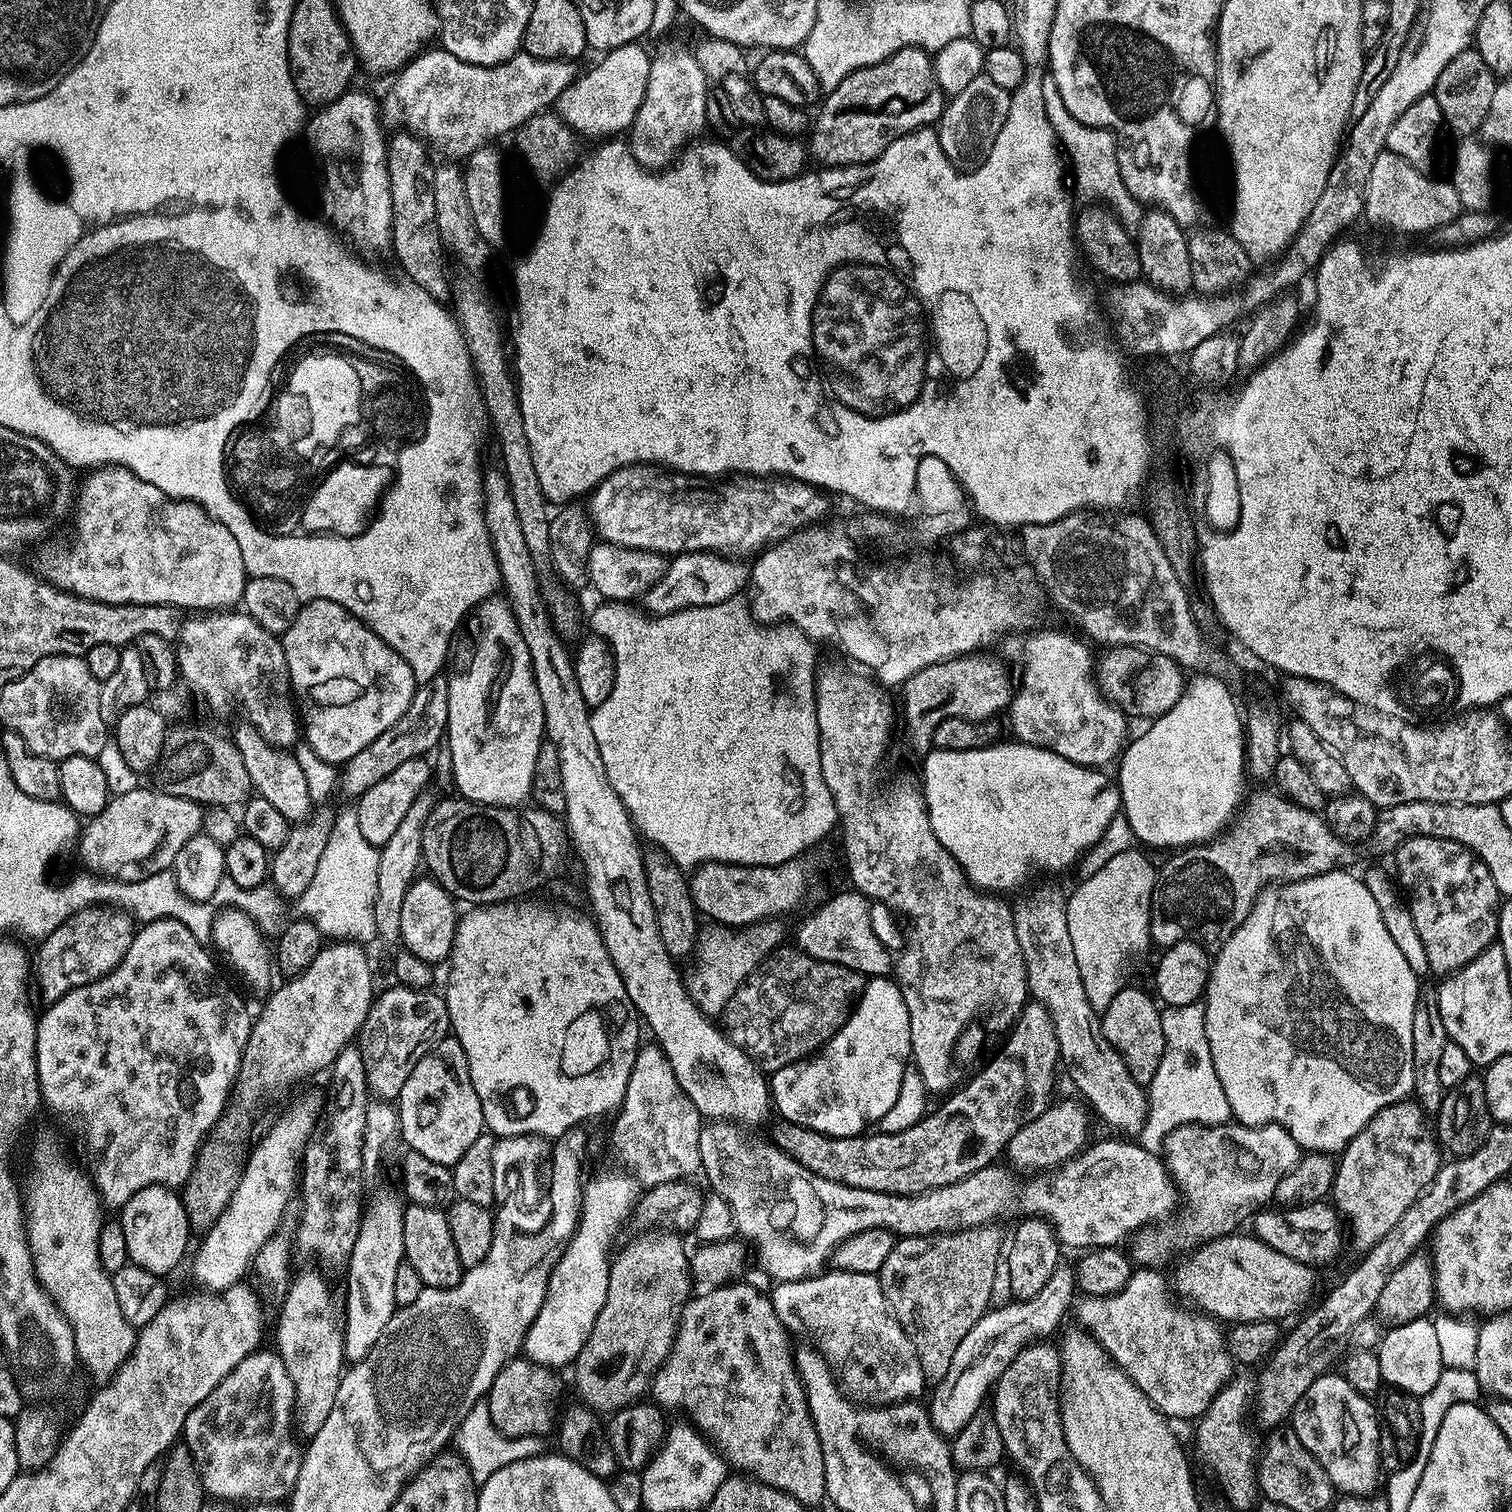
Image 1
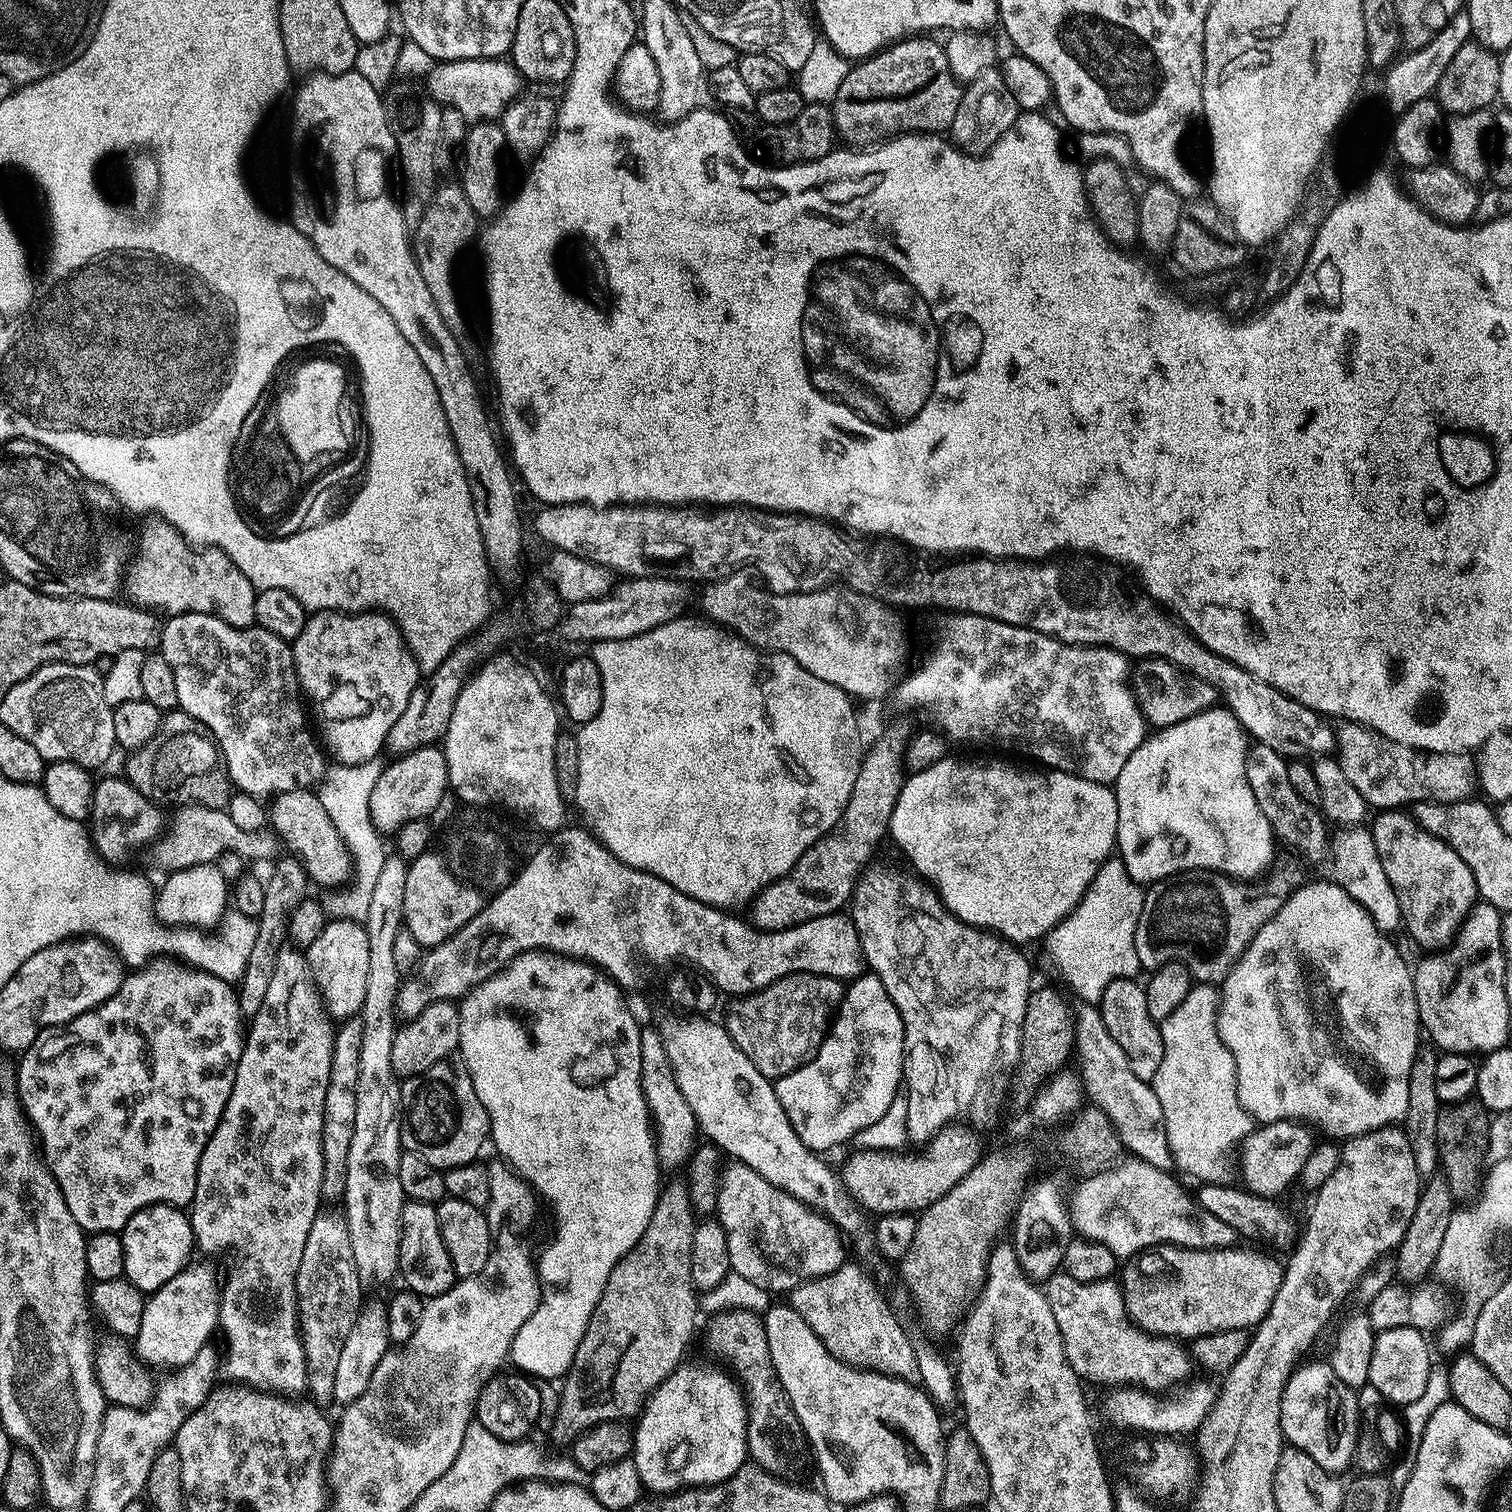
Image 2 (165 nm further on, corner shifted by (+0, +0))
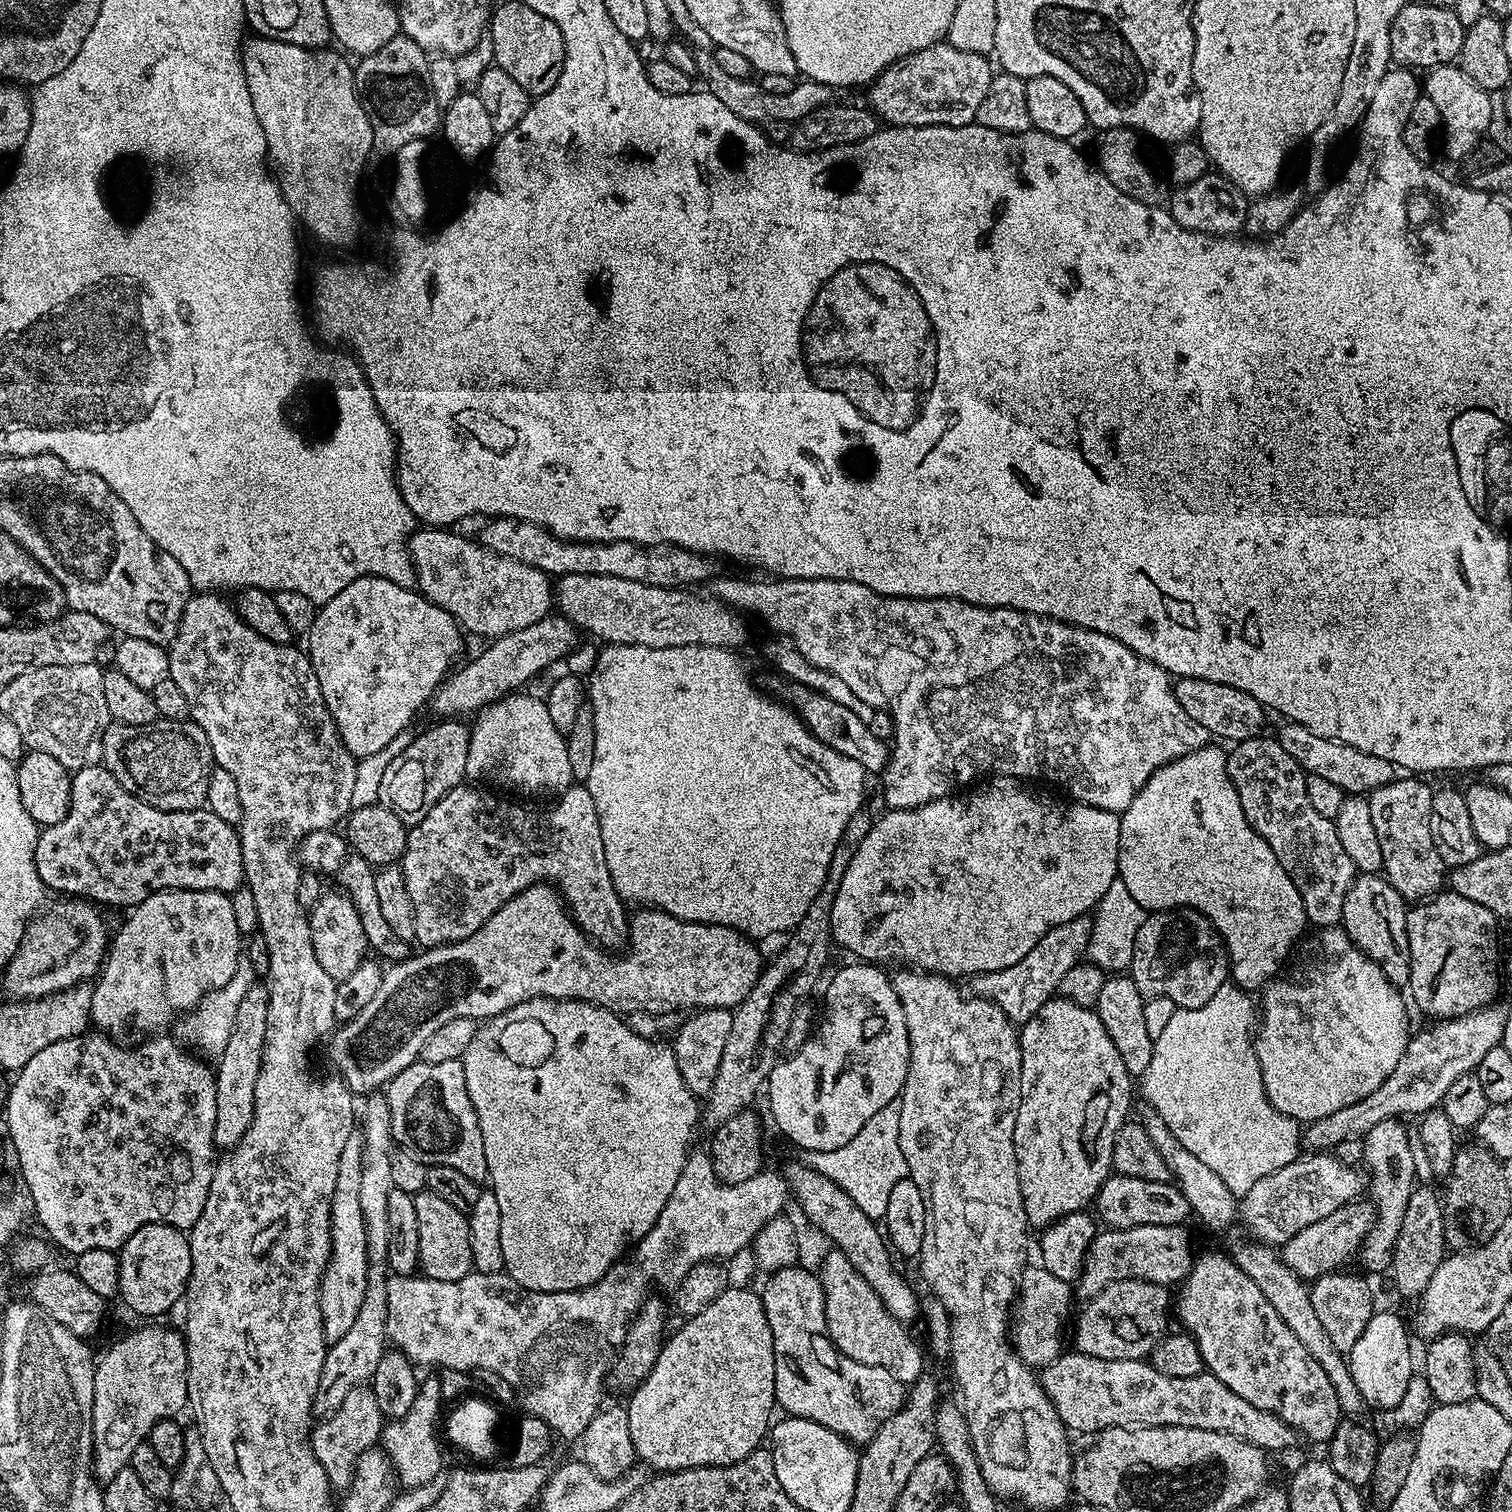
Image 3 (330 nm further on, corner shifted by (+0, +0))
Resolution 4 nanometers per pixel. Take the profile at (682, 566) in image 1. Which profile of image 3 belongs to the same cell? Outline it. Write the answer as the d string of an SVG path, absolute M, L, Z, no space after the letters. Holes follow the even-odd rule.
M550 614L534 622L534 626L526 626L526 630L514 630L505 636L495 637L485 652L478 653L469 664L461 663L445 679L432 695L430 708L440 718L464 718L467 712L479 713L493 701L523 689L524 683L543 668L558 663L575 646L576 634L578 628L571 620L559 614Z

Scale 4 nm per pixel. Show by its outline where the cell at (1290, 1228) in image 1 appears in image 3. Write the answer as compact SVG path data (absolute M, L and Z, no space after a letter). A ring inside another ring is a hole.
M1109 1175L1108 1179L1098 1190L1094 1201L1095 1215L1101 1225L1113 1228L1137 1228L1138 1226L1174 1226L1184 1224L1187 1216L1193 1215L1192 1208L1186 1202L1179 1186L1172 1182L1146 1182L1142 1178L1129 1176Z

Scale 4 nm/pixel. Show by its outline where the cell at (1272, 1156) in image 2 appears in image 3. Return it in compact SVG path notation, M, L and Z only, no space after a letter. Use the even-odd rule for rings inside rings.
M1493 1002L1465 1016L1429 1023L1432 1024L1429 1028L1409 1039L1402 1058L1398 1058L1398 1066L1390 1070L1390 1078L1386 1078L1378 1090L1354 1102L1354 1106L1342 1106L1342 1110L1334 1110L1334 1114L1326 1114L1326 1118L1311 1121L1302 1132L1303 1147L1316 1154L1324 1154L1338 1146L1338 1142L1355 1136L1363 1138L1378 1126L1378 1122L1404 1116L1419 1118L1430 1109L1441 1107L1451 1083L1462 1078L1462 1074L1475 1072L1478 1062L1482 1062L1488 1051L1503 1045L1508 1012L1509 1009L1500 1002Z

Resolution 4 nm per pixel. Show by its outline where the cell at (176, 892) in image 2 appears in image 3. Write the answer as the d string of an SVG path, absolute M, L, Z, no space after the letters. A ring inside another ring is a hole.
M173 890L170 892L156 892L150 898L146 898L140 904L131 909L128 921L120 928L120 933L113 935L110 940L110 947L106 953L106 959L98 973L92 989L92 1019L91 1023L96 1024L101 1033L117 1034L116 1032L128 1032L131 1028L137 1028L144 1034L156 1034L161 1030L167 1029L169 1024L177 1014L187 1013L194 1009L198 1001L207 992L215 992L217 988L226 986L234 978L238 962L242 958L242 935L240 934L237 923L234 922L233 907L229 897L223 892L181 892Z

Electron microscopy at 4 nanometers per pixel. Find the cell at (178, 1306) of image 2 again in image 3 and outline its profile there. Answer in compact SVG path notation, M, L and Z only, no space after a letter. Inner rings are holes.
M152 1322L149 1328L140 1328L137 1332L132 1332L129 1336L121 1338L117 1344L112 1344L108 1348L108 1353L104 1357L96 1360L96 1373L94 1374L94 1410L92 1411L92 1471L100 1482L113 1480L122 1469L129 1467L134 1450L147 1441L152 1427L159 1420L179 1417L180 1411L188 1408L188 1391L186 1390L186 1374L188 1373L188 1345L184 1342L184 1337L179 1331L172 1328L159 1328L159 1323Z

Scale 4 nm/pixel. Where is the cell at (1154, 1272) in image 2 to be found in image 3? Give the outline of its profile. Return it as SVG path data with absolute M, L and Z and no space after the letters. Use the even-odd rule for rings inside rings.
M1149 1280L1110 1282L1097 1296L1091 1297L1076 1322L1075 1351L1107 1360L1144 1360L1166 1335L1164 1311L1169 1311L1169 1289Z

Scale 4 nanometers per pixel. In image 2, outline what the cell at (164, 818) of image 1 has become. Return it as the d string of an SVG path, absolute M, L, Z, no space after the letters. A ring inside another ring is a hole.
M190 804L181 807L177 812L180 813L176 816L176 822L173 826L171 823L170 829L159 841L161 844L156 850L157 862L168 868L169 873L199 864L216 864L219 857L228 851L240 855L247 862L253 860L272 862L281 855L282 841L275 832L267 827L262 830L242 830L223 808L203 808L200 804Z

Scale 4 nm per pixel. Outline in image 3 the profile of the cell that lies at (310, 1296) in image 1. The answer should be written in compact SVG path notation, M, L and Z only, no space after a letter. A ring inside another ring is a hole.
M357 1130L350 1134L346 1147L342 1149L342 1158L338 1158L338 1178L334 1181L334 1198L330 1206L330 1238L332 1239L332 1257L320 1279L320 1309L324 1323L324 1338L328 1344L338 1342L350 1326L354 1326L354 1318L358 1318L358 1310L362 1306L362 1298L366 1298L366 1282L368 1281L368 1243L366 1242L366 1218L362 1218L361 1195L358 1188L362 1186L362 1154L364 1153L364 1133Z

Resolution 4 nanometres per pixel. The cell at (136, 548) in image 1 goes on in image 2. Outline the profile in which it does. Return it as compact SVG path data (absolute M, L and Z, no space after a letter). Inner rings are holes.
M163 522L155 523L145 530L140 544L138 540L138 560L140 556L140 562L136 569L134 569L135 567L131 569L126 584L127 592L129 590L133 596L131 599L139 607L159 610L161 613L164 611L164 614L168 616L180 616L184 612L210 614L214 618L222 618L222 622L235 628L253 627L256 624L254 602L258 589L252 585L250 578L246 578L246 574L242 574L242 570L238 570L238 566L234 566L234 562L225 552L217 548L191 546L175 528Z

